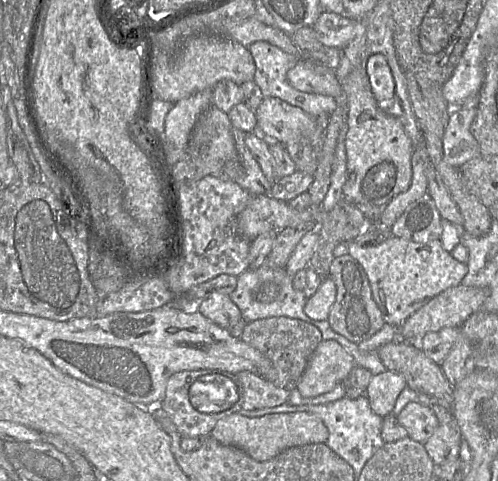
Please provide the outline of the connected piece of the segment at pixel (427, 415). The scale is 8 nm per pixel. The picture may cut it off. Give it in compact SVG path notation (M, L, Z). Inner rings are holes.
M424 402L408 403L399 414L398 422L407 430L408 436L424 444L438 427L438 419L432 409Z

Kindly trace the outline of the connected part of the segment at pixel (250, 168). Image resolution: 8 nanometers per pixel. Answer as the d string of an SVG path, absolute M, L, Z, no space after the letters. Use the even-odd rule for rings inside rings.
M234 127L232 133L243 166L243 173L234 181L252 195L269 195L273 184L267 180L260 165L246 146L245 137L247 133Z

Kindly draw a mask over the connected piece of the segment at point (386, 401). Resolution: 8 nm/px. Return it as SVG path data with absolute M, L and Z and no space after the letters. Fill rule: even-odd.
M386 369L372 375L364 395L372 411L385 417L392 413L397 397L405 387L406 379L401 373Z

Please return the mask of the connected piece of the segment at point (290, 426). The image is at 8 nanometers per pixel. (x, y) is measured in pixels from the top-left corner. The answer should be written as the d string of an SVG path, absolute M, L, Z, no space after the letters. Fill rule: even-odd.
M309 412L274 413L254 418L232 413L216 423L210 436L221 444L238 447L253 459L263 462L288 448L325 443L329 432L323 421Z

